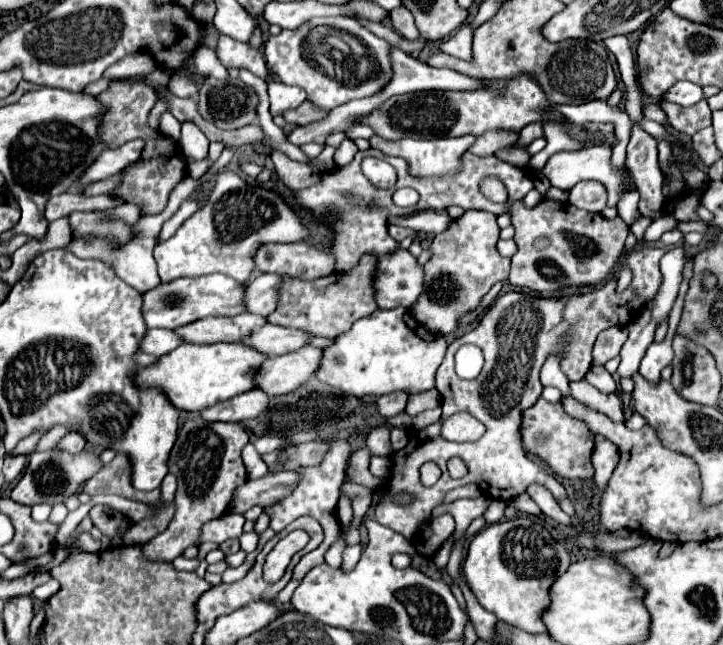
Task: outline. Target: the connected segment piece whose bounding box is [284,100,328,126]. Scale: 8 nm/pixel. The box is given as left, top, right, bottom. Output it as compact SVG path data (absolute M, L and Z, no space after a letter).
M306 100L300 108L296 110L288 110L284 112L284 118L288 124L294 124L294 126L304 126L304 124L312 124L312 122L320 122L328 116L328 110L320 110L316 108L310 100Z

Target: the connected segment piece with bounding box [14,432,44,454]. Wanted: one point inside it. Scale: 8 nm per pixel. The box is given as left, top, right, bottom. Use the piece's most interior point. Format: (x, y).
(26, 445)

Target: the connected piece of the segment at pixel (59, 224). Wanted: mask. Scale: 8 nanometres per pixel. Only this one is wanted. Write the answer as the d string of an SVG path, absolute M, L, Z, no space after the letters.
M68 218L50 222L46 236L42 240L38 240L38 242L46 244L46 240L68 240Z

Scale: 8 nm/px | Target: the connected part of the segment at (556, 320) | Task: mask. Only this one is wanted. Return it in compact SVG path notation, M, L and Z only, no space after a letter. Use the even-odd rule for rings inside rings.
M656 246L630 250L622 258L620 268L626 266L632 268L634 280L622 294L616 292L616 280L610 280L584 296L572 296L572 298L558 298L558 300L534 298L520 292L508 292L504 296L498 296L498 300L494 302L494 306L490 306L490 310L480 320L480 324L472 332L464 334L462 338L454 340L448 346L446 360L438 368L438 390L442 394L442 418L436 424L424 428L422 432L424 438L420 438L418 448L412 450L408 456L404 456L402 464L392 464L392 476L388 482L390 488L386 488L386 496L382 498L382 504L376 508L376 522L392 528L394 532L406 538L412 538L418 526L432 514L432 510L438 504L444 502L444 496L452 488L470 482L478 484L484 496L504 500L504 502L510 502L512 498L524 494L526 488L534 482L546 486L556 500L566 498L568 494L564 486L556 480L556 476L550 474L538 458L528 458L528 452L524 450L522 436L520 436L522 410L530 408L540 398L540 378L538 378L540 366L544 364L546 356L550 356L552 352L562 352L562 362L566 362L568 380L574 382L586 376L586 372L590 370L590 362L592 362L590 352L596 336L604 328L628 324L630 316L634 318L636 312L648 300L654 298L654 292L658 292L658 284L662 282L658 264L664 254L666 248L656 248ZM466 342L480 346L486 358L486 366L476 380L460 380L452 368L456 350ZM458 410L470 412L486 426L486 434L478 442L458 444L458 442L448 442L440 436L442 422L448 416L456 414ZM452 456L460 456L468 464L468 474L462 480L452 480L446 474L446 462ZM428 460L436 462L442 470L442 478L434 486L422 486L420 478L416 478L420 466ZM398 492L416 494L416 500L408 506L402 506L394 500Z

